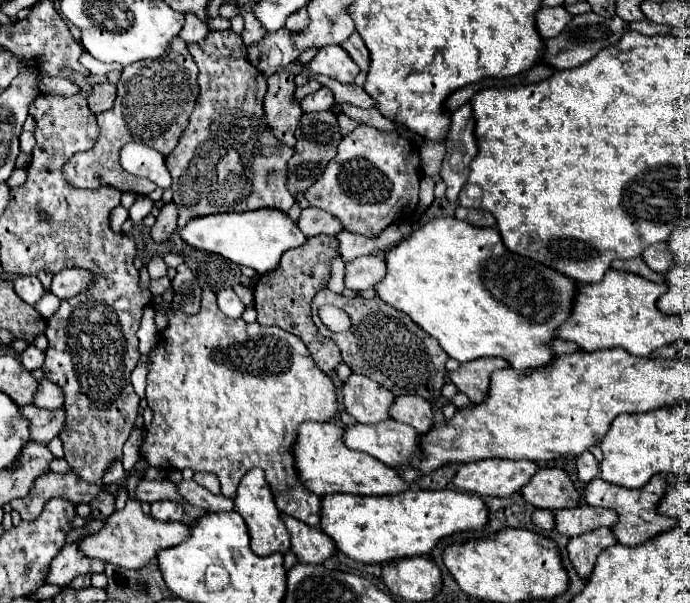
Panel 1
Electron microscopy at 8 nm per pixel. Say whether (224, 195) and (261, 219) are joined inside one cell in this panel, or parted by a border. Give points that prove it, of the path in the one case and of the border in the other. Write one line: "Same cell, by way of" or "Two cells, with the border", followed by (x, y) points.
Two cells, with the border (178, 232), (194, 218), (217, 213), (245, 212), (257, 209), (278, 209), (281, 210), (281, 213), (288, 213)

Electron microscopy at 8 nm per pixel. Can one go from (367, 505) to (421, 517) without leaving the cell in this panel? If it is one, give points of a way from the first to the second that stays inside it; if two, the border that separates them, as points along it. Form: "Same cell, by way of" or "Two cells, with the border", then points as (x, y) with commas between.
Same cell, by way of (394, 513), (418, 522)

